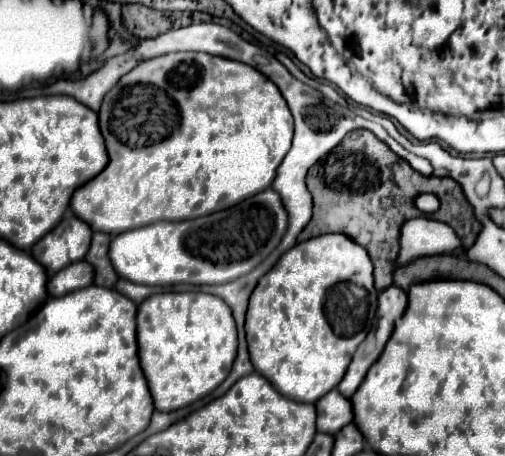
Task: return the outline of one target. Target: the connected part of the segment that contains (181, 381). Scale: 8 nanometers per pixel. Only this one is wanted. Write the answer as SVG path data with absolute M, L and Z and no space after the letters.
M164 292L146 298L136 314L138 358L154 408L172 412L212 392L236 358L236 324L230 308L212 294Z

